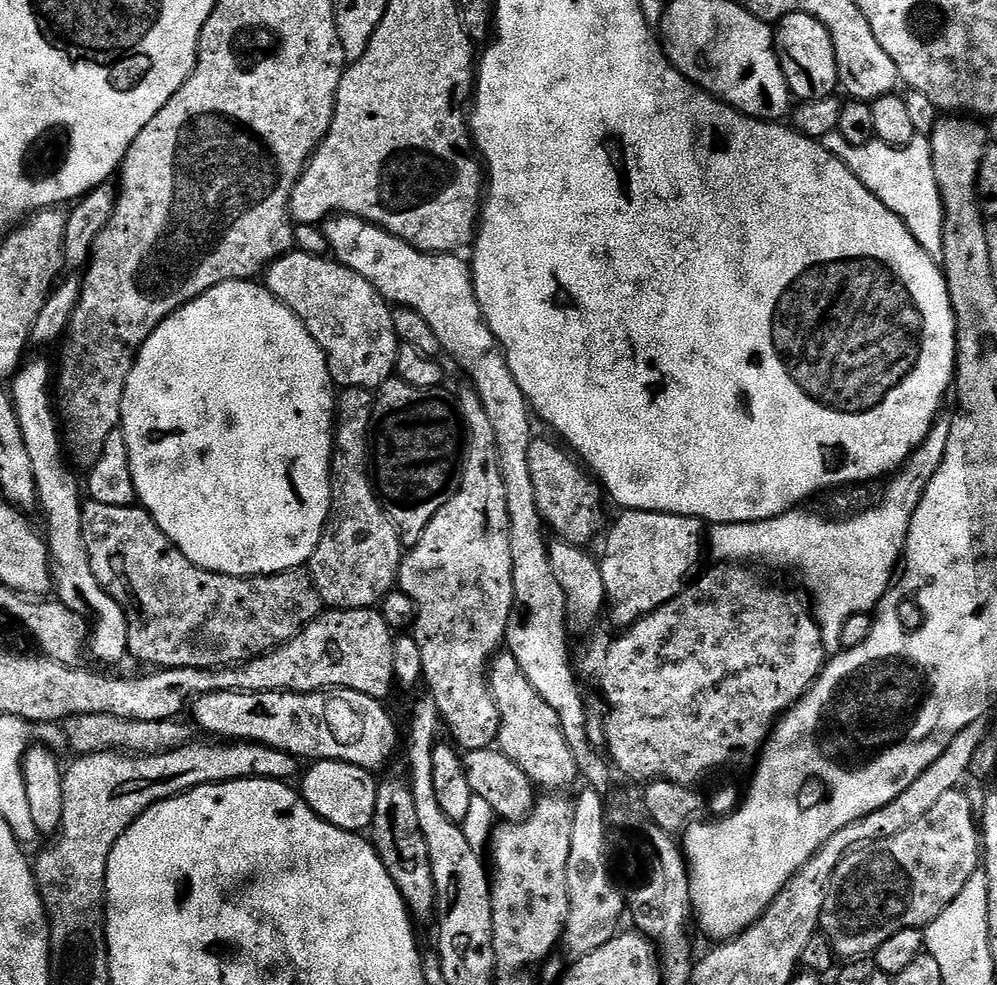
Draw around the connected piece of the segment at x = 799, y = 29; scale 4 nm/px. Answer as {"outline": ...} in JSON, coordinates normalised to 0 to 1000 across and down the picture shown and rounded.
{"outline":[[[807,12],[783,16],[776,28],[776,48],[790,92],[799,103],[828,99],[840,92],[843,80],[837,43],[820,18]]]}

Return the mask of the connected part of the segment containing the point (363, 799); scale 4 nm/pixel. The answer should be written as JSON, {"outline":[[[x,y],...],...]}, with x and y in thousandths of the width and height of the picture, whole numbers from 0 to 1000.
{"outline":[[[318,772],[310,775],[308,780],[309,785],[305,793],[304,788],[300,793],[299,803],[319,830],[348,845],[361,847],[372,842],[379,792],[373,789],[376,787],[370,781],[342,772]]]}

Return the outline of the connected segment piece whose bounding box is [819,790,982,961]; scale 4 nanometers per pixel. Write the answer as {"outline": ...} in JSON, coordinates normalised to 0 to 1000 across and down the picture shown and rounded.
{"outline":[[[972,805],[949,806],[909,843],[868,857],[841,875],[830,896],[821,945],[830,951],[840,972],[847,971],[848,976],[874,972],[901,944],[930,943],[965,908],[965,899],[984,877],[981,828]]]}

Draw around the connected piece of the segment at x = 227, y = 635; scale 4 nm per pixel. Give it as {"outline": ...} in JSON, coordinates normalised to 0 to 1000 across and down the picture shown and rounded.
{"outline":[[[91,506],[85,507],[80,513],[82,522],[82,542],[84,543],[84,553],[90,566],[90,579],[94,579],[94,587],[122,615],[122,619],[128,628],[128,666],[131,669],[141,670],[144,674],[152,674],[153,679],[163,680],[165,678],[231,678],[238,674],[246,674],[249,670],[254,670],[260,666],[265,666],[268,662],[278,658],[279,655],[293,650],[311,631],[318,629],[326,616],[326,611],[319,603],[315,595],[312,584],[305,579],[294,579],[292,581],[280,581],[274,585],[232,585],[222,581],[212,581],[187,566],[171,546],[166,546],[164,539],[154,530],[154,526],[145,518],[143,514],[106,514],[106,510],[98,510]]]}

